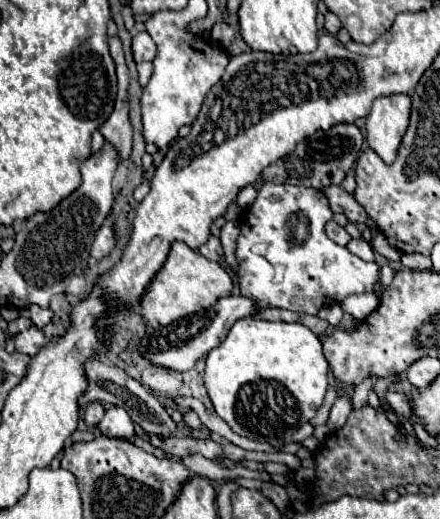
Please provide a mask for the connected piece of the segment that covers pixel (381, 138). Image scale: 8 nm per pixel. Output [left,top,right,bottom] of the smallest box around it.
[367,95,411,165]

